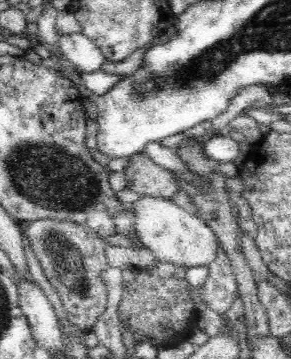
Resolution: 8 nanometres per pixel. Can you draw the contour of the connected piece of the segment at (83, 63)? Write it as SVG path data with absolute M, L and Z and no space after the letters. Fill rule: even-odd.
M80 33L59 35L58 46L63 56L78 69L79 72L93 72L100 70L105 63L101 50L95 42Z

